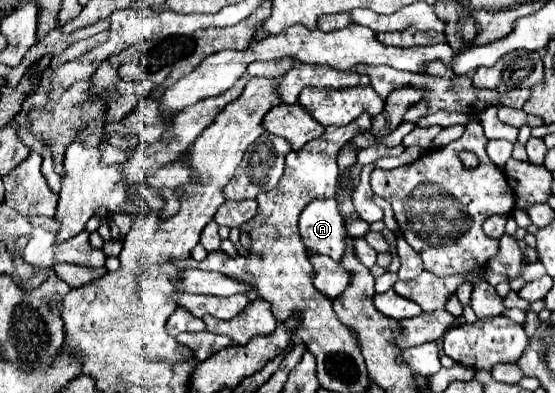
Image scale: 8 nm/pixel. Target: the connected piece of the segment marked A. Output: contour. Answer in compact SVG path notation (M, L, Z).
M316 199L300 213L300 235L306 249L314 255L328 255L334 261L340 261L346 253L346 229L344 217L338 211L336 199Z

